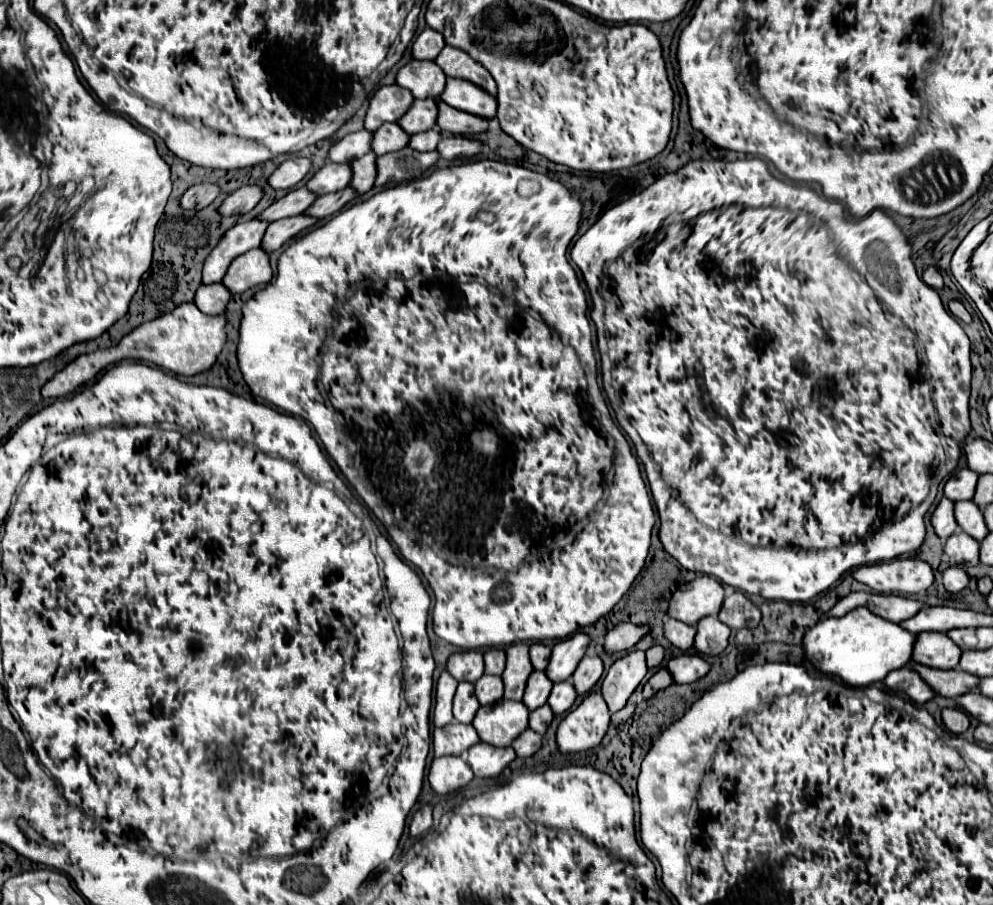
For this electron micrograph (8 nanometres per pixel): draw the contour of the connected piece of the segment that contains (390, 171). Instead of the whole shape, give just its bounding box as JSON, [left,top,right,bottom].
[376,147,440,187]

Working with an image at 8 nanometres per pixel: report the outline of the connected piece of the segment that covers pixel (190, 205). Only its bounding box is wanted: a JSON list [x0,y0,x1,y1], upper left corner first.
[180,183,220,209]

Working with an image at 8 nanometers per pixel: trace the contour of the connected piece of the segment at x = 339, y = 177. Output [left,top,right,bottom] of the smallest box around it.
[306,163,352,195]

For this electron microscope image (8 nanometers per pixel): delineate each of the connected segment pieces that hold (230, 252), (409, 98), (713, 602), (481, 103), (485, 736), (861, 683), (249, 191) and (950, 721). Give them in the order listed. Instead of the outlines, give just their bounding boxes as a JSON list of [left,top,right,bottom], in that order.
[[202,219,268,283],[364,85,414,131],[668,575,724,627],[440,79,496,119],[472,699,528,747],[804,607,914,687],[218,185,264,217],[942,709,970,735]]

